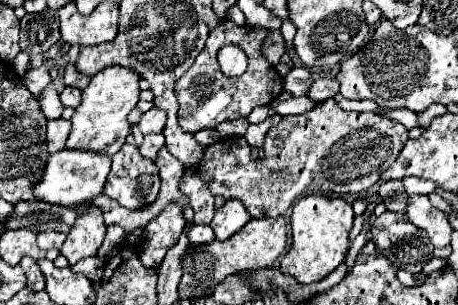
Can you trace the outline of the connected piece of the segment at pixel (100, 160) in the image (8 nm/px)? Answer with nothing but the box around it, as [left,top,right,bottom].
[34,150,112,206]

